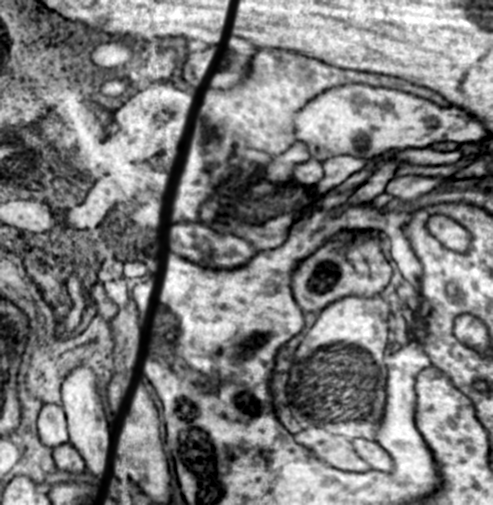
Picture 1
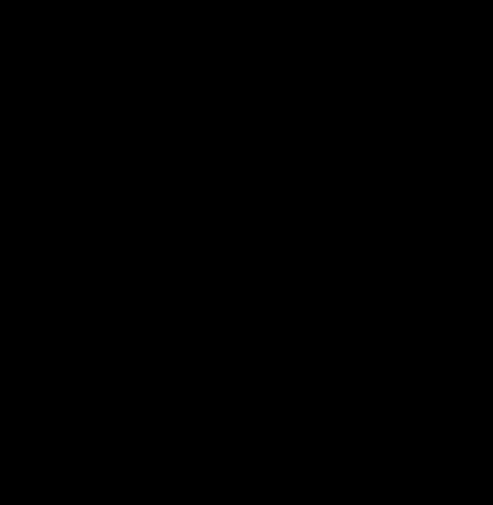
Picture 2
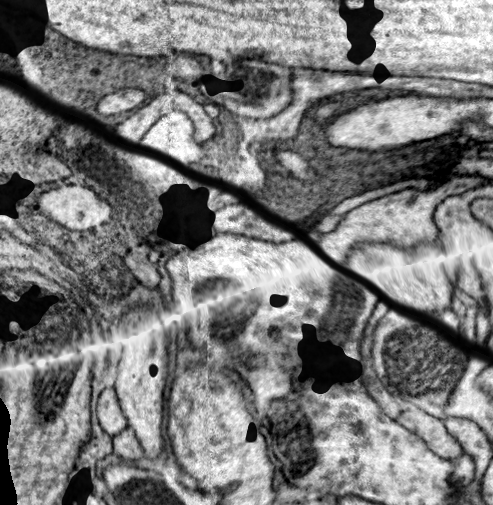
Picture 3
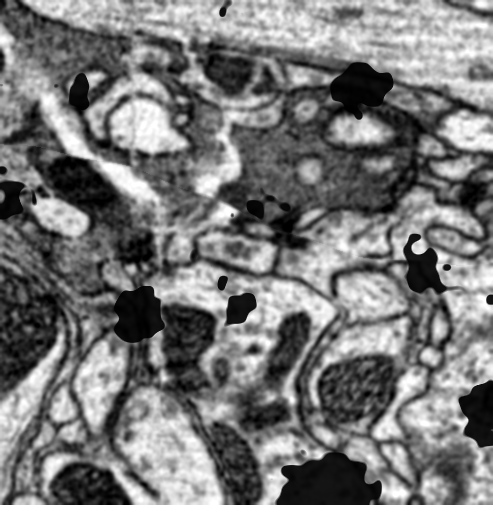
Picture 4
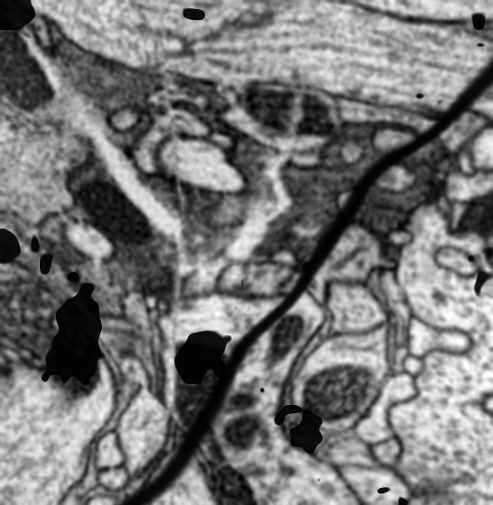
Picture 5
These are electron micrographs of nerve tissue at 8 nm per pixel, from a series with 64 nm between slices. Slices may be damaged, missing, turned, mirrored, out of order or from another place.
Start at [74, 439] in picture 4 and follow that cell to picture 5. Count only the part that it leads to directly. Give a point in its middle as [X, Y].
[115, 479]

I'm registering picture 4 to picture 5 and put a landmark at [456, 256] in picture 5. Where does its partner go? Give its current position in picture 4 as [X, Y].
[452, 236]

